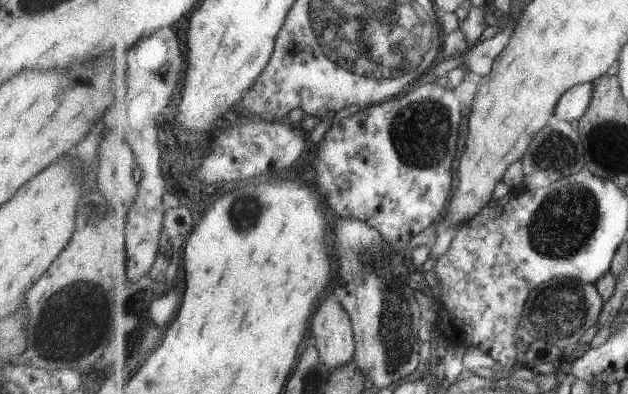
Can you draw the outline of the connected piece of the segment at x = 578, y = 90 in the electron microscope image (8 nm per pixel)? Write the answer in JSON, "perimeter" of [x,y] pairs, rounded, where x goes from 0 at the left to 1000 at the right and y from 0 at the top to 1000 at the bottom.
{"perimeter":[[[947,208],[914,216],[889,261],[882,302],[904,310],[924,307],[939,274],[946,221]]]}

